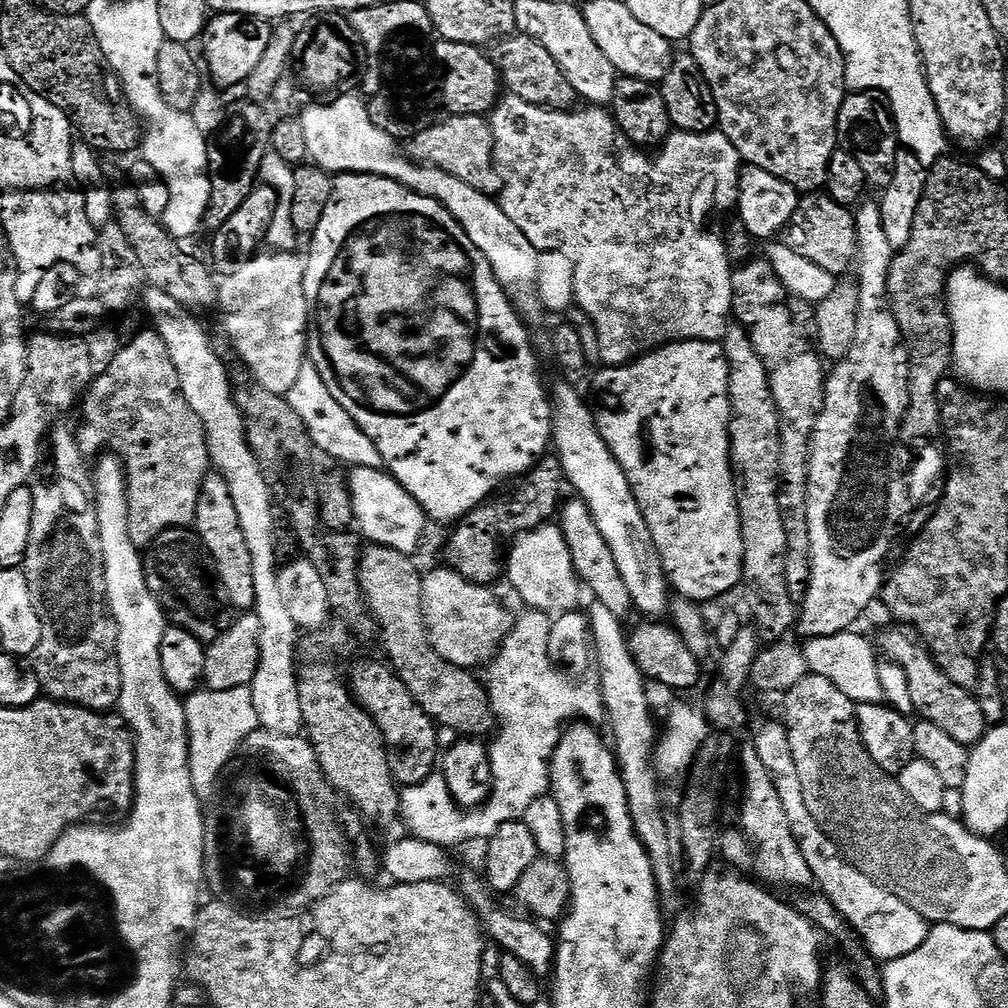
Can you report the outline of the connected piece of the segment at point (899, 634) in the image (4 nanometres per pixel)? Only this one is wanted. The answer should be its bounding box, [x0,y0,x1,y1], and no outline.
[878,626,990,746]

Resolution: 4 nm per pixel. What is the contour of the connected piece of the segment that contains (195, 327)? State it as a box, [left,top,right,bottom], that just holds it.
[142,286,304,736]

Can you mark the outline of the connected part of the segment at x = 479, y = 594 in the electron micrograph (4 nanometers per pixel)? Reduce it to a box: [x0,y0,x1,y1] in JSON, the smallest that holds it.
[422,566,514,670]

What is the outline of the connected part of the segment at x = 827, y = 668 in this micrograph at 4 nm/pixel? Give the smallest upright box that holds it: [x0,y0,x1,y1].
[802,630,883,706]

